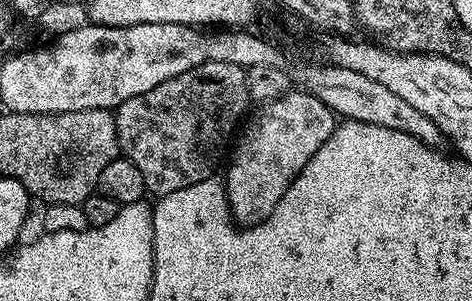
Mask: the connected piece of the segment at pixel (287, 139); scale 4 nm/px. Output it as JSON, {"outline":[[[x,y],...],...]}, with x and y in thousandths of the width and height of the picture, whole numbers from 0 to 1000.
{"outline":[[[612,302],[595,329],[572,336],[570,346],[555,352],[547,372],[549,379],[532,405],[530,399],[521,405],[523,432],[519,415],[513,439],[504,445],[506,485],[500,488],[498,512],[494,512],[496,495],[487,512],[489,538],[485,538],[487,522],[479,538],[479,548],[483,545],[481,588],[477,585],[481,671],[498,744],[508,754],[549,748],[570,718],[578,688],[600,658],[604,631],[621,608],[621,595],[629,595],[646,542],[663,528],[672,488],[680,488],[680,475],[697,462],[714,412],[710,379],[697,355],[689,355],[689,342],[680,342],[680,329],[640,302]]]}

